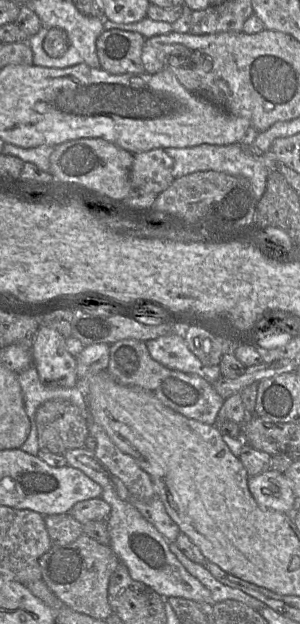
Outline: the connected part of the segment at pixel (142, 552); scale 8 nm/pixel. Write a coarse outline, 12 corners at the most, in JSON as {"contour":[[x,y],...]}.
{"contour":[[67,450],[69,466],[102,487],[109,546],[133,580],[162,597],[215,604],[167,539],[119,497],[95,452]]}

